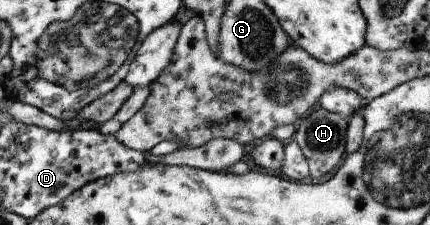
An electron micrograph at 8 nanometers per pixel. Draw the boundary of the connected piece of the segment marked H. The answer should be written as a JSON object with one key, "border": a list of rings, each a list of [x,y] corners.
{"border":[[[318,106],[310,109],[306,115],[298,119],[291,139],[298,144],[302,155],[306,158],[309,176],[312,179],[324,177],[338,163],[338,159],[342,159],[345,152],[346,128],[347,119]]]}

